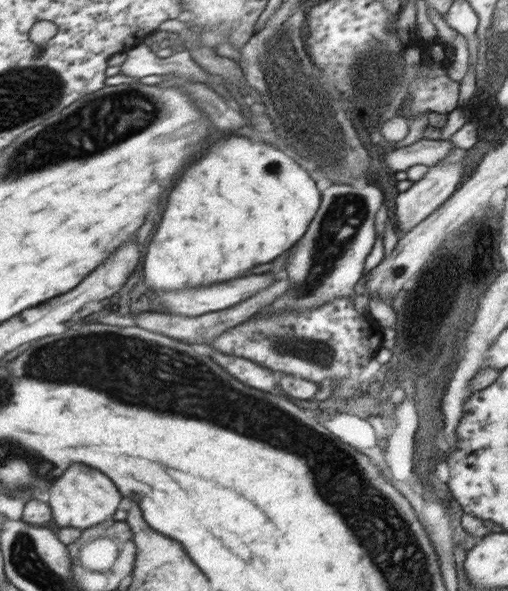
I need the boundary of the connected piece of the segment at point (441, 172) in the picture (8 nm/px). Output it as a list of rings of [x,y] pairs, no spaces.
[[[462,162],[434,165],[429,168],[422,180],[414,182],[409,190],[398,194],[396,220],[400,238],[421,224],[456,192],[462,180],[462,172]]]

